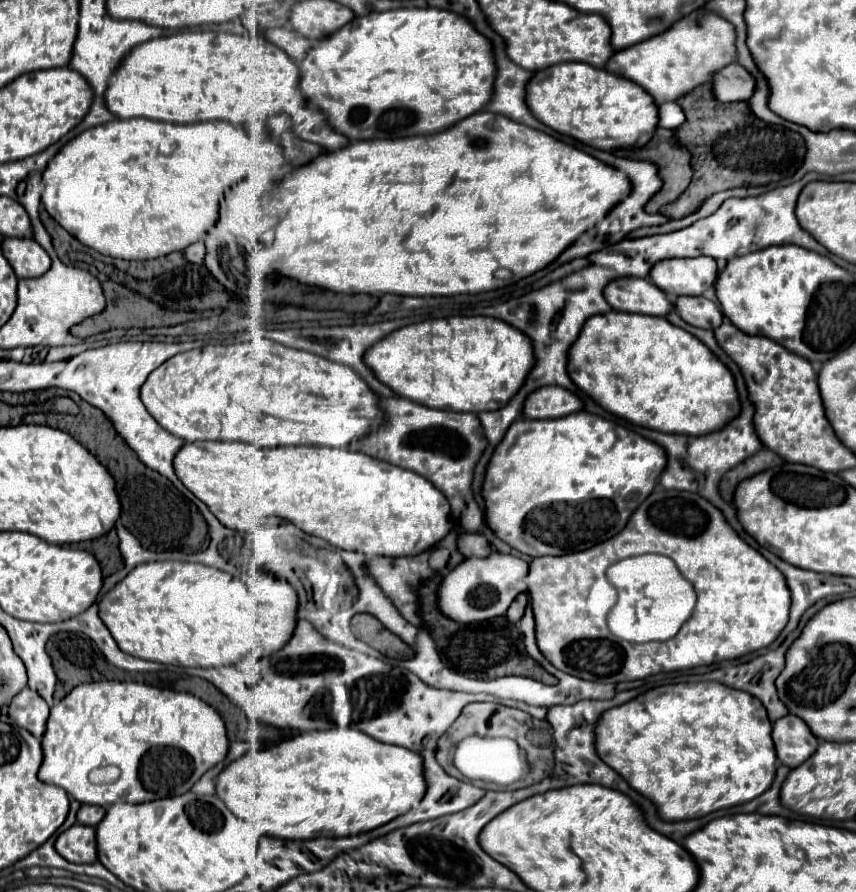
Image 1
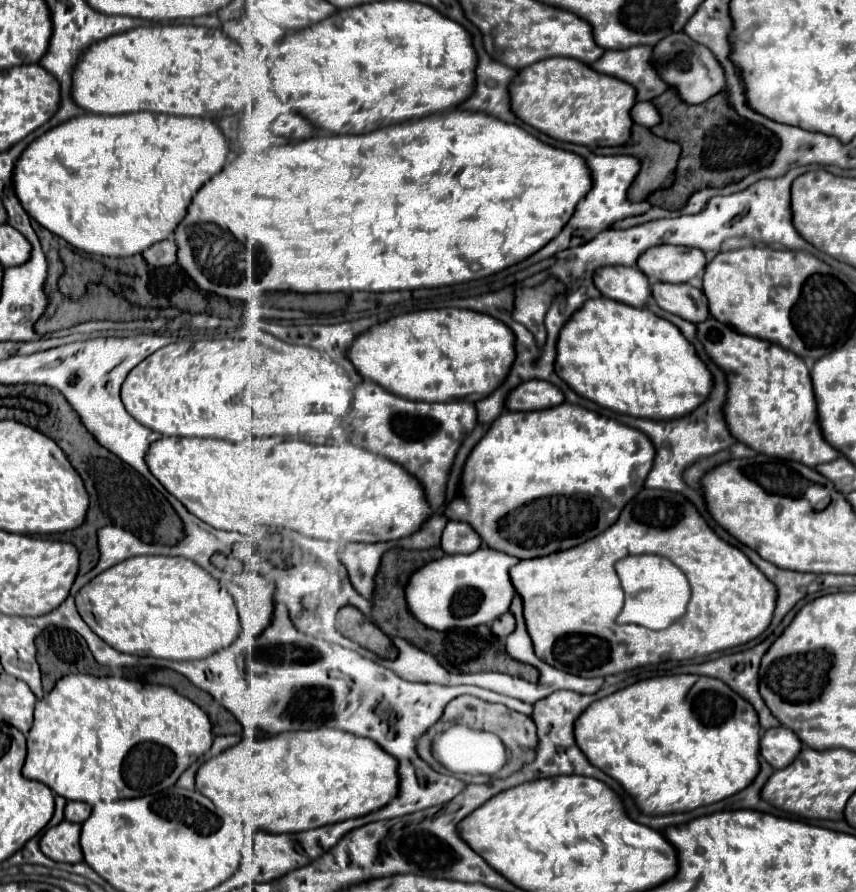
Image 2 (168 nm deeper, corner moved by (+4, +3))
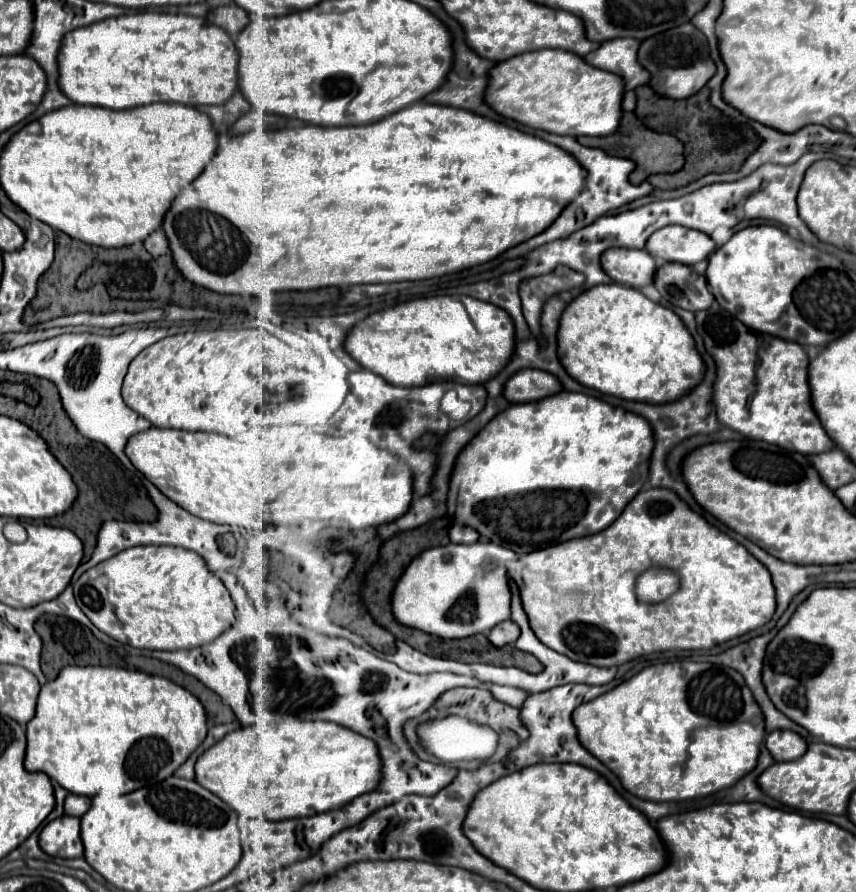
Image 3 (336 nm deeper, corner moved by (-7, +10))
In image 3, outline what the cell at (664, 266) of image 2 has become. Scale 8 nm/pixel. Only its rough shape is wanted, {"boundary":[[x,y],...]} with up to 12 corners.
{"boundary":[[680,225],[650,235],[646,251],[692,267],[716,251],[706,233]]}

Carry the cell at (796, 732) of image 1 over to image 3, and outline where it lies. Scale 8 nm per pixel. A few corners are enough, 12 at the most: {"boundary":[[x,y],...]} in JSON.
{"boundary":[[796,731],[768,733],[766,747],[776,761],[792,761],[808,743]]}

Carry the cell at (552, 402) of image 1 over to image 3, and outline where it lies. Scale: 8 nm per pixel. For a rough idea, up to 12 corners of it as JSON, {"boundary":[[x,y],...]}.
{"boundary":[[522,369],[506,383],[510,403],[532,403],[562,391],[542,369]]}

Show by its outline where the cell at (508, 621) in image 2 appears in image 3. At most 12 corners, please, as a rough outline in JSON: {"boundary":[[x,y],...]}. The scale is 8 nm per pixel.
{"boundary":[[514,621],[498,623],[490,631],[492,645],[514,643],[520,627]]}

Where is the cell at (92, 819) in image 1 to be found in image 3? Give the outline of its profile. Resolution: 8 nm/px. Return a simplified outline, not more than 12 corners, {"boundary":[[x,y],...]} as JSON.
{"boundary":[[70,793],[66,797],[66,815],[82,817],[92,799]]}

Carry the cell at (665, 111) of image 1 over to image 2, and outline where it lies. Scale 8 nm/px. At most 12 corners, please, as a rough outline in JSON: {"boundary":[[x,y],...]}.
{"boundary":[[637,102],[631,108],[635,124],[651,128],[659,112],[651,102]]}

